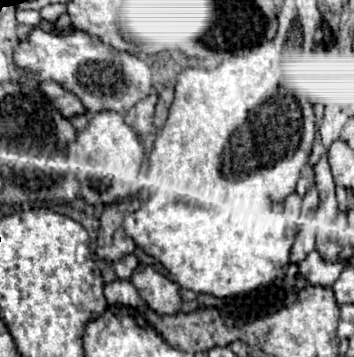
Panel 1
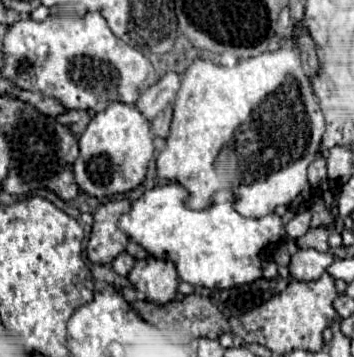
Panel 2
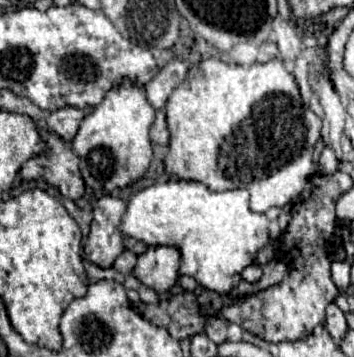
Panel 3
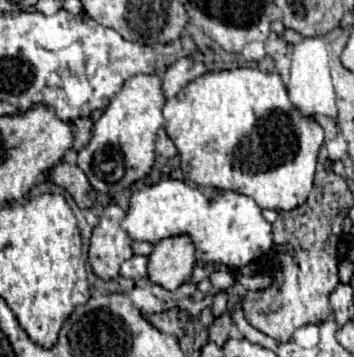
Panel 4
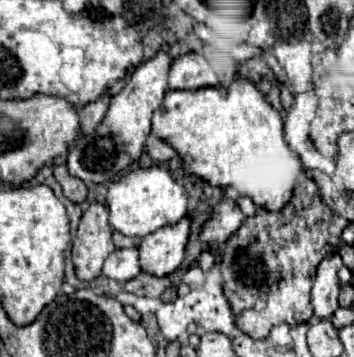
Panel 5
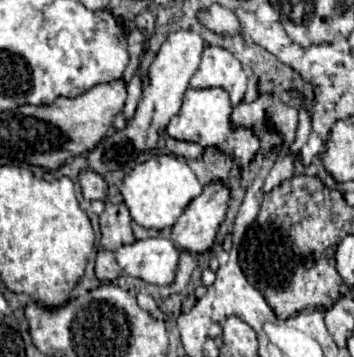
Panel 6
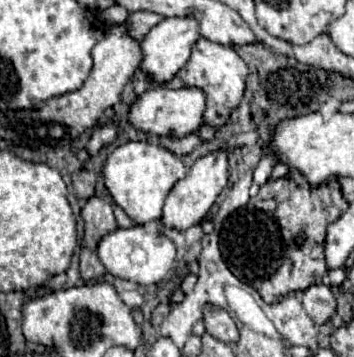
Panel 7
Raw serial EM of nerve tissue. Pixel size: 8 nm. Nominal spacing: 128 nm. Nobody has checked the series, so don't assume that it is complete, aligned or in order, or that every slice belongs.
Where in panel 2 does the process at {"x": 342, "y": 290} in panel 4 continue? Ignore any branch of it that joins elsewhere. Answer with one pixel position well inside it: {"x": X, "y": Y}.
{"x": 341, "y": 356}

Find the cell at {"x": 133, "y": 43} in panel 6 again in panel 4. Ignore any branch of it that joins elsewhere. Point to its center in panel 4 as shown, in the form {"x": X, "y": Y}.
{"x": 83, "y": 129}

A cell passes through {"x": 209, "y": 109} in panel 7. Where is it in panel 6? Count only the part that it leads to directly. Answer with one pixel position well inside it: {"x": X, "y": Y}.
{"x": 220, "y": 69}

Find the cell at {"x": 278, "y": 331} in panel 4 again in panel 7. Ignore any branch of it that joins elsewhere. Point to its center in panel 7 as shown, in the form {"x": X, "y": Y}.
{"x": 276, "y": 244}

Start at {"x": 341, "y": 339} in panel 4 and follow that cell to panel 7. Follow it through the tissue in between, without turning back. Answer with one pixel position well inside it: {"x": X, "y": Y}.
{"x": 319, "y": 302}

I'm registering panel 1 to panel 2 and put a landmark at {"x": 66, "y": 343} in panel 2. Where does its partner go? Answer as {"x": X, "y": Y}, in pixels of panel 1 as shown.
{"x": 71, "y": 345}

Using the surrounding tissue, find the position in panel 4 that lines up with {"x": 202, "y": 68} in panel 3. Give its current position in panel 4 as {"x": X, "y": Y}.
{"x": 205, "y": 74}

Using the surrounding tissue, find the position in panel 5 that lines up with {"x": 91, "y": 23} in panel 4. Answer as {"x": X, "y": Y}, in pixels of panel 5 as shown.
{"x": 89, "y": 19}

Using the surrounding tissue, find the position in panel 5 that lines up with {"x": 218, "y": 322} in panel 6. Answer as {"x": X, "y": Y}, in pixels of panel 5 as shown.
{"x": 192, "y": 327}

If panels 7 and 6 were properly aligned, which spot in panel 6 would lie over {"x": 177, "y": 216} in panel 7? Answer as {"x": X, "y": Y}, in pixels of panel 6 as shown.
{"x": 191, "y": 221}

